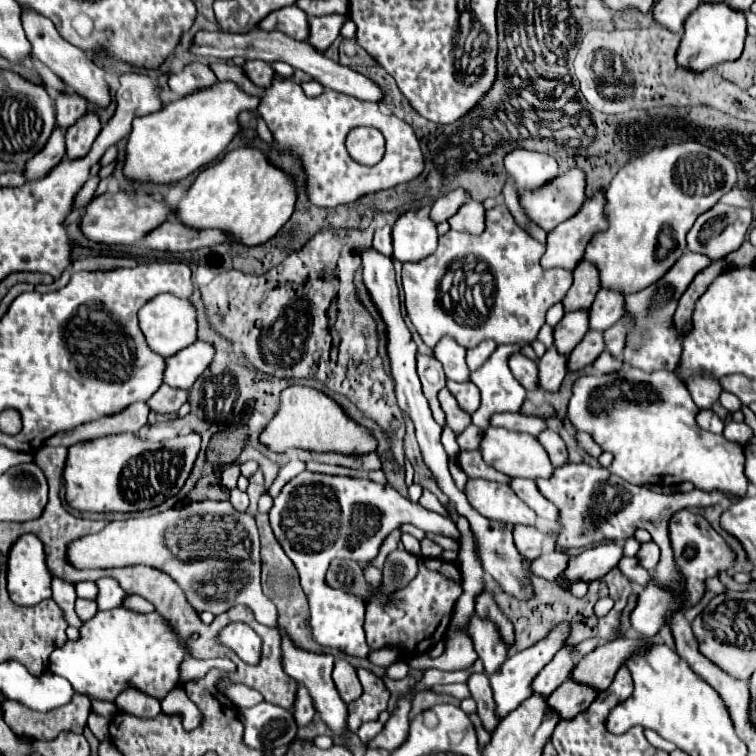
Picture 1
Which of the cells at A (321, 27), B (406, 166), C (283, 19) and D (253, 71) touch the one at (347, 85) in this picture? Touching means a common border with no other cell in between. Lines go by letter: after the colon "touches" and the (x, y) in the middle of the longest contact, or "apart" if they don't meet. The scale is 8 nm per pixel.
A: touches (314, 47)
B: touches (351, 95)
C: touches (283, 33)
D: touches (259, 59)

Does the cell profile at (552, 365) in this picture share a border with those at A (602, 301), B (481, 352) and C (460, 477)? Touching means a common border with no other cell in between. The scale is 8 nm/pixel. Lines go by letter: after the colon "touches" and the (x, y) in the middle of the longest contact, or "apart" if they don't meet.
A: apart
B: apart
C: apart

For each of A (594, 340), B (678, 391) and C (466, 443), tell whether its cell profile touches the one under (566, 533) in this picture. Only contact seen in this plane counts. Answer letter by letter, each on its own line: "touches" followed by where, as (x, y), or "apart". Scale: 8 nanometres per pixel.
A: apart
B: touches (625, 479)
C: apart

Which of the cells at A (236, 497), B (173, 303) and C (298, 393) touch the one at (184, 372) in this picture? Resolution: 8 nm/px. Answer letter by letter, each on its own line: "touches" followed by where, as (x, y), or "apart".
A: apart
B: touches (181, 349)
C: apart

